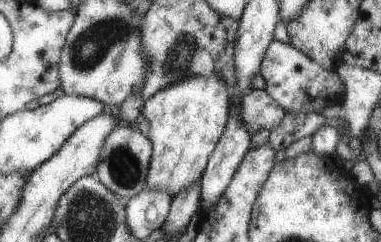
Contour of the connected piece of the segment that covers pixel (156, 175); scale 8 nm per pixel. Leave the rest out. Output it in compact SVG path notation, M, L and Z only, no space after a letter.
M211 73L209 77L188 74L186 77L181 77L179 81L159 89L154 96L144 100L143 107L134 123L139 133L151 143L152 148L145 179L146 189L167 191L169 195L175 196L189 185L194 185L195 181L200 180L214 149L225 132L226 122L229 120L229 89L226 78L221 77L219 73Z

